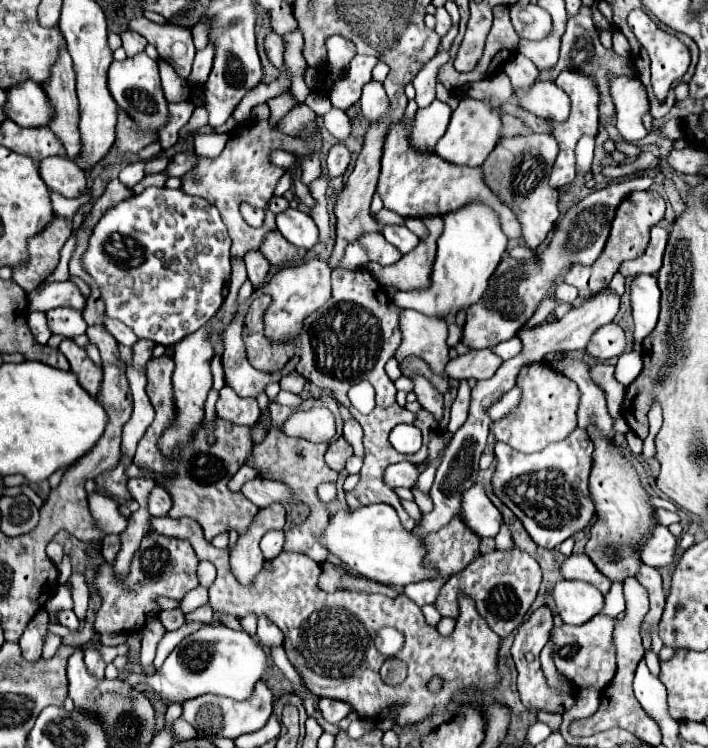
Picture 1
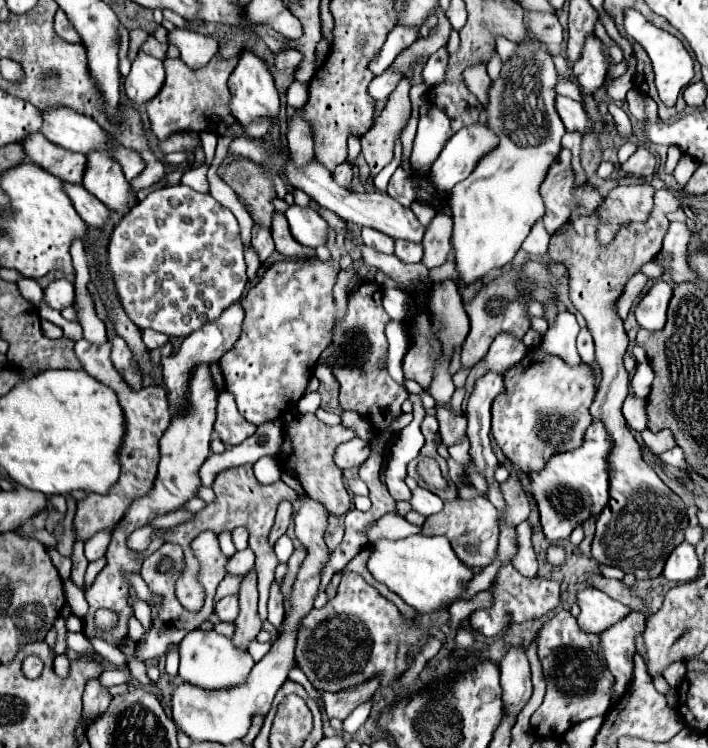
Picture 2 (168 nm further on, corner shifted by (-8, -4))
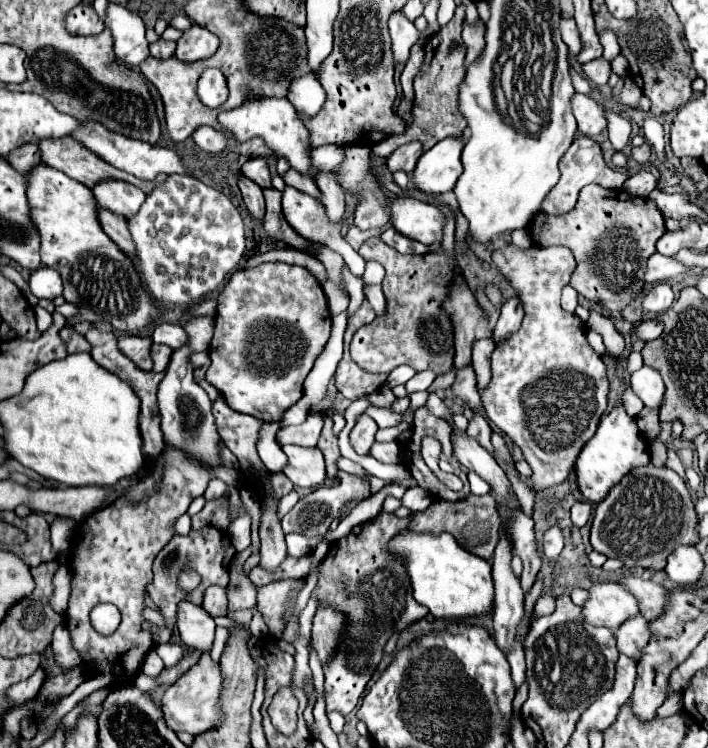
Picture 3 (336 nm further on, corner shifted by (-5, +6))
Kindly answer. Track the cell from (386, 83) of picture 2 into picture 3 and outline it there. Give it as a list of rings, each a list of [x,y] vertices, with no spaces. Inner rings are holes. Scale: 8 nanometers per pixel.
[[[401,12],[389,18],[389,34],[393,42],[393,62],[399,66],[407,64],[411,46],[415,46],[417,42],[425,42],[425,36]]]

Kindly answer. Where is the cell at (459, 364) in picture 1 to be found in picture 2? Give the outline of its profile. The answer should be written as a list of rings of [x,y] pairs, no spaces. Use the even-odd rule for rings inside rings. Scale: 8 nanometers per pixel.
[[[510,332],[508,334],[500,334],[492,342],[484,362],[488,364],[488,370],[502,374],[504,370],[508,370],[516,362],[520,362],[520,358],[524,358],[526,350],[528,348],[524,348],[524,342],[516,340],[516,336],[512,336]]]

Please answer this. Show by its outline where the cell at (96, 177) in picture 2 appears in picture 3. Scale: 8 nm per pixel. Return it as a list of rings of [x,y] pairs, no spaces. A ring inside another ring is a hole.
[[[101,180],[93,186],[93,194],[99,206],[109,208],[123,218],[133,216],[145,200],[145,194],[137,186],[123,180]]]

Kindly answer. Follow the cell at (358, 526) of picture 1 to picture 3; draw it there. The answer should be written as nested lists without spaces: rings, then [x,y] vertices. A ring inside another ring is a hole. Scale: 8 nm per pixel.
[[[403,530],[387,544],[391,556],[401,558],[413,586],[413,598],[429,608],[435,618],[483,616],[493,610],[493,578],[491,564],[463,550],[447,532],[429,534]]]

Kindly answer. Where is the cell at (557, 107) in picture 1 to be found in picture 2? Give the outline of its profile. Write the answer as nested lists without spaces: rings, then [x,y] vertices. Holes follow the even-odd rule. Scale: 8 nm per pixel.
[[[558,96],[556,98],[556,110],[558,110],[568,132],[580,132],[580,134],[592,132],[592,118],[580,102]]]

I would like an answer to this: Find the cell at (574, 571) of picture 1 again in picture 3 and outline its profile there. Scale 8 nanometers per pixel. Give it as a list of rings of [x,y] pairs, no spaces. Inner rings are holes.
[[[625,576],[619,580],[621,586],[625,586],[625,590],[629,590],[637,602],[639,602],[639,612],[647,618],[653,620],[661,614],[663,604],[665,604],[665,594],[667,588],[651,582],[651,580],[643,580],[643,578],[635,578],[635,576]]]

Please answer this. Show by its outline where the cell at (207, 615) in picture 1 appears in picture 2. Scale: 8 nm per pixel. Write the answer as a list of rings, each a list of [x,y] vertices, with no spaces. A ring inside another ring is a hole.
[[[226,576],[226,578],[220,582],[218,590],[216,590],[216,600],[224,598],[224,596],[228,596],[228,594],[232,594],[232,592],[238,592],[242,578],[244,578],[244,576]]]

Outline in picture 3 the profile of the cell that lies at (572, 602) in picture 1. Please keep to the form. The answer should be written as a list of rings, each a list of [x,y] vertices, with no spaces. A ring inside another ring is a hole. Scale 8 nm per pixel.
[[[597,582],[583,604],[583,620],[615,630],[625,618],[637,614],[637,600],[617,582]]]

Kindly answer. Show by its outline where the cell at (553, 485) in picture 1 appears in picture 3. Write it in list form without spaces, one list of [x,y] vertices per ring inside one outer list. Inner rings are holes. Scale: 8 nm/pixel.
[[[615,406],[611,412],[601,416],[595,436],[581,448],[581,452],[575,460],[575,466],[573,466],[577,488],[585,500],[589,500],[593,504],[605,500],[609,490],[615,484],[619,484],[623,476],[627,476],[633,468],[649,462],[645,436],[641,432],[639,434],[637,432],[639,430],[637,430],[635,420],[629,420],[623,406]]]

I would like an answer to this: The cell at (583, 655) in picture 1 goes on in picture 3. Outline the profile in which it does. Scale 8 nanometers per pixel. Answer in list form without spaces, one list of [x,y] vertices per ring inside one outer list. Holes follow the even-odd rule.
[[[641,614],[631,616],[615,630],[615,644],[619,654],[625,654],[633,660],[641,656],[641,646],[645,646],[647,638],[649,638],[647,620],[641,618]],[[637,644],[639,644],[639,650],[637,650]]]

